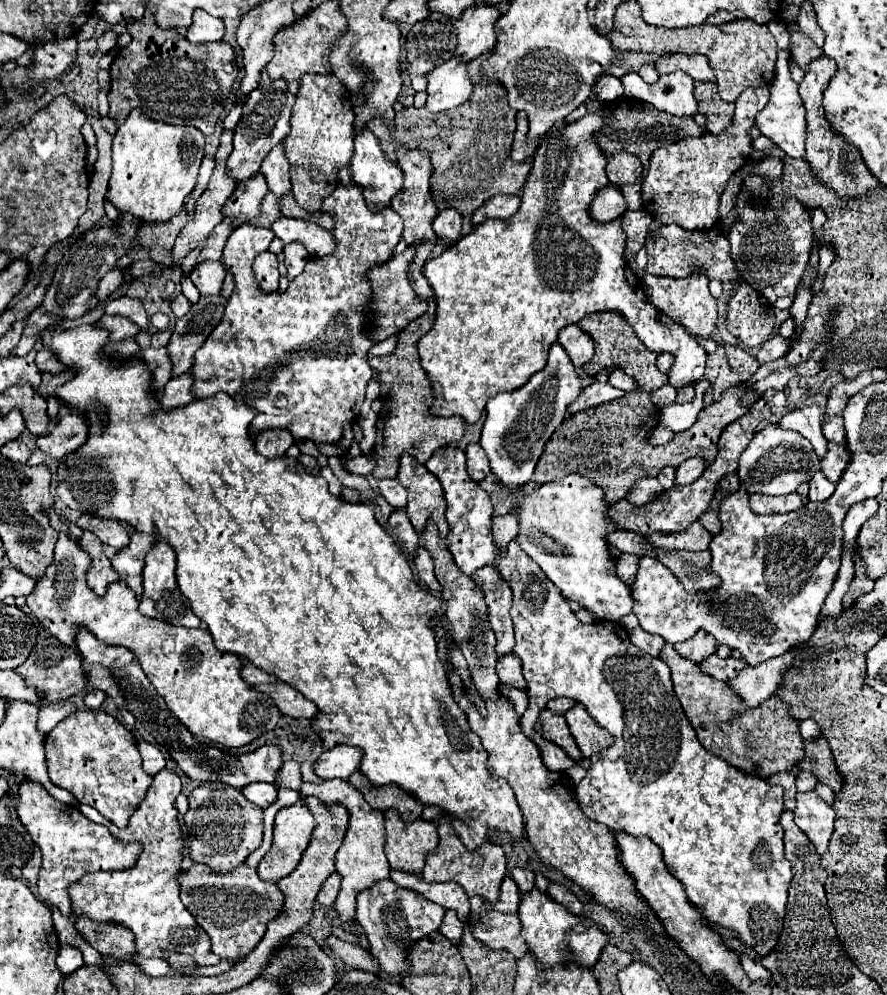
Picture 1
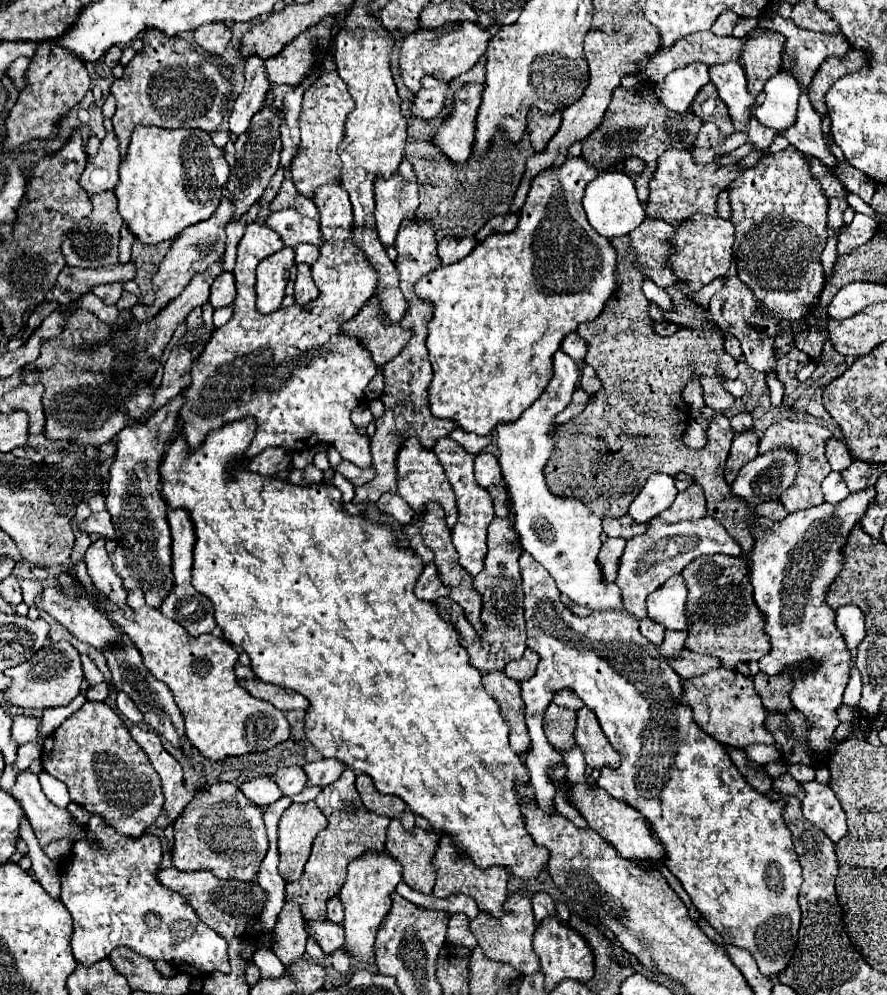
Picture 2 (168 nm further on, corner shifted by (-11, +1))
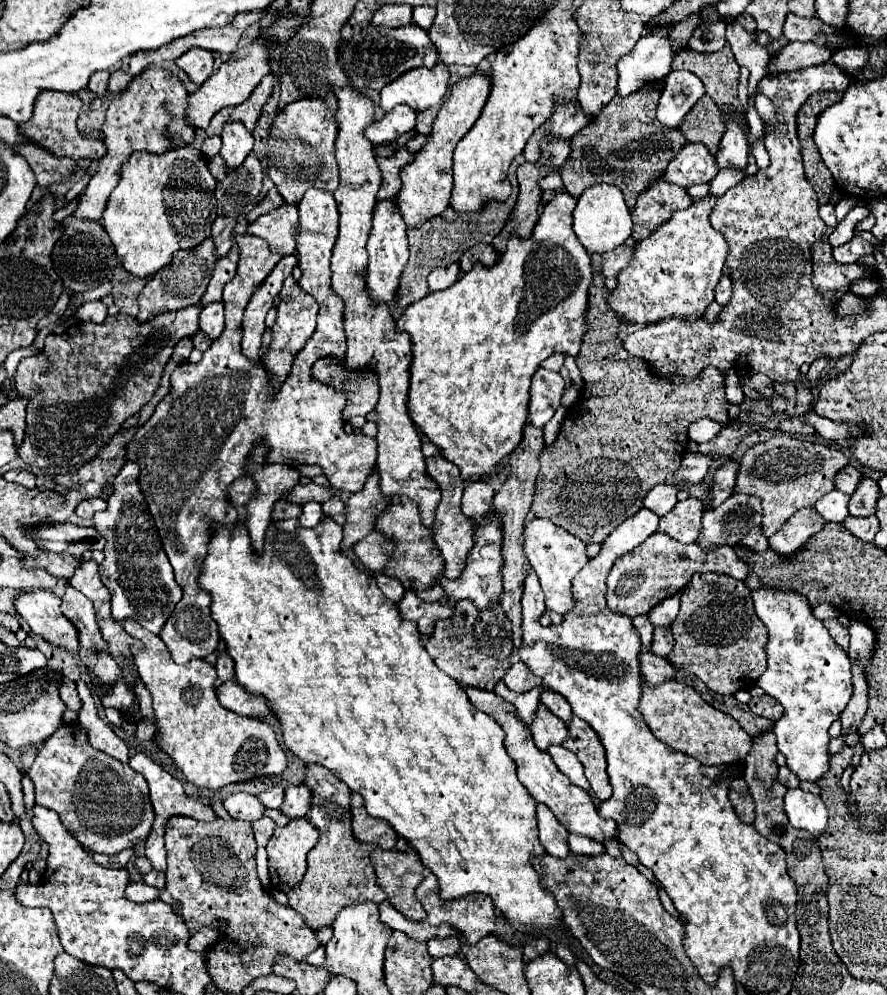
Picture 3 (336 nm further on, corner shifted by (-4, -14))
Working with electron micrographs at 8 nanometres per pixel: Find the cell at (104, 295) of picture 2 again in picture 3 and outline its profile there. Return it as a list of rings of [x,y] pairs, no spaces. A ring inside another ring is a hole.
[[[101,301],[85,303],[75,313],[77,321],[91,321],[91,323],[103,323],[105,317],[107,317],[107,307]]]

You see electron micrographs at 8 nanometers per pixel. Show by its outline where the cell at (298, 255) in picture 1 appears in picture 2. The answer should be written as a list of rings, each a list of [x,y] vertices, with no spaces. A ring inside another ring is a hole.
[[[298,264],[294,296],[296,296],[296,304],[302,304],[302,306],[306,306],[310,300],[314,300],[318,296],[318,288],[312,282],[312,272],[310,272],[308,264]]]

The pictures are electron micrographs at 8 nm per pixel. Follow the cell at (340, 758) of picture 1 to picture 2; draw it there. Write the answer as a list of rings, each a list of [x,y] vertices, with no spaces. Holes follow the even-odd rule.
[[[320,760],[320,762],[310,762],[304,766],[306,774],[308,774],[308,786],[310,784],[322,784],[322,786],[328,786],[332,784],[334,780],[340,778],[340,774],[344,772],[344,764],[340,760]]]

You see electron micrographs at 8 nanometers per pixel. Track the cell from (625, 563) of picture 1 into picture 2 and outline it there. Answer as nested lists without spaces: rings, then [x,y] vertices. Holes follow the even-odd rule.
[[[710,516],[692,520],[692,522],[682,520],[674,524],[668,524],[662,518],[652,518],[650,528],[644,534],[628,540],[624,556],[620,558],[620,570],[618,570],[616,584],[622,590],[626,610],[636,620],[646,618],[646,596],[658,586],[662,586],[670,576],[680,574],[686,564],[690,564],[694,558],[702,554],[740,556],[742,550],[736,544],[736,540],[724,530],[724,526],[712,520]]]

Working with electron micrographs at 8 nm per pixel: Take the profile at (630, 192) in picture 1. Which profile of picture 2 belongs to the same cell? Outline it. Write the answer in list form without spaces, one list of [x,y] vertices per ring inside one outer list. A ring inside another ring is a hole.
[[[640,82],[632,88],[618,88],[612,94],[612,102],[602,118],[600,128],[596,128],[588,138],[582,140],[582,156],[594,164],[598,170],[618,168],[626,156],[638,156],[646,162],[646,170],[642,176],[636,178],[636,192],[642,204],[648,200],[648,182],[654,176],[654,168],[658,156],[664,154],[668,148],[688,150],[694,146],[698,130],[702,128],[702,120],[694,112],[672,112],[660,104],[656,94],[650,88],[650,82]]]

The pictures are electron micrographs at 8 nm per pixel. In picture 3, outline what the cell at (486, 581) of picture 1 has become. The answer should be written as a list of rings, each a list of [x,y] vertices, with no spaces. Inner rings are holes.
[[[465,599],[457,603],[455,613],[449,619],[435,623],[433,635],[425,641],[425,649],[431,655],[431,659],[463,687],[493,691],[495,683],[501,681],[507,669],[511,667],[511,623],[503,615],[501,605],[479,613],[475,605]],[[453,631],[457,635],[457,641],[453,641]]]

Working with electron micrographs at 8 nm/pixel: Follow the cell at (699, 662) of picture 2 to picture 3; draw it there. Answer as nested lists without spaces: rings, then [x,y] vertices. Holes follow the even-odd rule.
[[[641,651],[639,653],[639,665],[641,665],[643,681],[647,685],[659,685],[659,683],[675,677],[675,667],[667,659],[657,657],[651,651],[645,651],[645,653]]]

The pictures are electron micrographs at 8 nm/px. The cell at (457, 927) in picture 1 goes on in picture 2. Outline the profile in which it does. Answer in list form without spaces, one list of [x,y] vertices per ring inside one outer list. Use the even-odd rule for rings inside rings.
[[[462,914],[450,916],[446,940],[452,942],[452,944],[466,946],[466,948],[476,948],[476,940],[474,940],[474,934],[472,934],[470,928],[468,928],[468,922],[470,922],[470,920],[466,920],[466,916],[462,916]]]

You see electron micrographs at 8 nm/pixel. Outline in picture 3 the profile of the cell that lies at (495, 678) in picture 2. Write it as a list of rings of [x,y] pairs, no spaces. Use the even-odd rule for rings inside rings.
[[[469,687],[465,689],[469,701],[483,713],[491,715],[505,731],[505,749],[507,753],[513,757],[513,761],[517,763],[517,775],[519,775],[519,781],[529,789],[529,793],[533,795],[535,801],[547,805],[555,817],[559,819],[559,823],[563,823],[569,833],[579,833],[579,835],[585,835],[585,837],[591,837],[599,843],[605,841],[605,837],[615,837],[617,833],[617,825],[613,819],[603,819],[599,817],[591,797],[587,795],[587,791],[575,787],[565,775],[561,775],[561,771],[555,767],[553,759],[549,753],[545,751],[539,751],[531,739],[531,733],[529,733],[529,727],[515,715],[515,707],[511,707],[511,703],[507,703],[505,699],[501,699],[499,695],[495,695],[493,691],[479,691],[475,687]]]

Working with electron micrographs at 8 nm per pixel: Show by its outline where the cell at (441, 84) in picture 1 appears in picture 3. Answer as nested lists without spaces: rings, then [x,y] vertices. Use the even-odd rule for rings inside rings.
[[[399,105],[393,111],[389,111],[381,121],[371,123],[365,131],[365,137],[371,143],[397,141],[403,133],[407,133],[415,127],[415,117],[417,117],[417,113],[411,107]]]

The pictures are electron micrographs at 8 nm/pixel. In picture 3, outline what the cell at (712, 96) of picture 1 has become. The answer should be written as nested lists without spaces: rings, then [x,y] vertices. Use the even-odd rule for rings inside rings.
[[[703,95],[703,99],[687,113],[687,119],[683,119],[679,129],[689,143],[701,143],[715,155],[725,133],[725,119],[713,99]]]

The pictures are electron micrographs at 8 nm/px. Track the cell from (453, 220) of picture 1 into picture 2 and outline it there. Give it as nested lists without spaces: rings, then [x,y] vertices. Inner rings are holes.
[[[456,236],[442,238],[442,242],[438,242],[438,254],[440,254],[442,264],[454,264],[466,258],[474,250],[476,244],[478,240],[474,236],[462,236],[462,240],[458,240]]]

